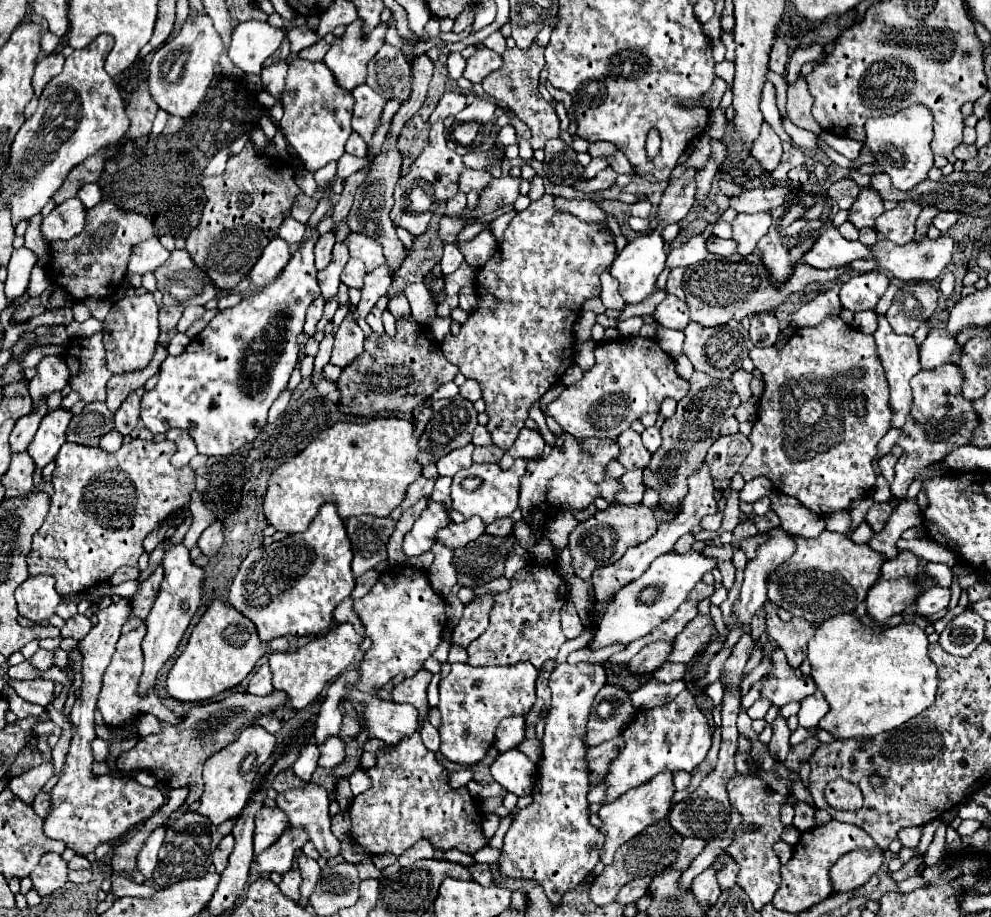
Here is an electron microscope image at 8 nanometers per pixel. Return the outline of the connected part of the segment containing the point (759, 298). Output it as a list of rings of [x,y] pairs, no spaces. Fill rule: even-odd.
[[[754,253],[750,255],[706,255],[706,259],[690,265],[682,277],[682,289],[686,293],[686,305],[690,309],[690,319],[702,323],[704,327],[716,327],[724,325],[730,319],[742,321],[746,315],[754,315],[760,311],[774,311],[780,307],[788,295],[802,291],[810,283],[830,283],[840,279],[848,271],[846,267],[834,267],[834,269],[814,269],[802,261],[794,263],[794,271],[786,283],[772,283],[768,269],[764,267],[762,259]]]

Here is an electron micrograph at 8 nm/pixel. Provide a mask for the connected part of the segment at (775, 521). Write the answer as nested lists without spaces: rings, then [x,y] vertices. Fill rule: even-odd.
[[[770,511],[768,515],[764,515],[764,517],[754,517],[754,523],[756,523],[756,527],[758,527],[758,531],[760,533],[768,533],[770,529],[774,529],[774,527],[780,527],[780,519],[778,519],[778,515],[774,513],[774,511]]]

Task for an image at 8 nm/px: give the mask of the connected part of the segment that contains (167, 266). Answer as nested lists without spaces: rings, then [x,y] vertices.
[[[186,249],[172,251],[168,261],[154,271],[154,277],[166,307],[204,305],[218,293],[210,279],[206,279],[206,273],[194,267]]]

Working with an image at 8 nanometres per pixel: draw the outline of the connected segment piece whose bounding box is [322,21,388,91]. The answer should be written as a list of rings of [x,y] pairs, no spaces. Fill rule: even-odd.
[[[358,21],[350,23],[342,37],[334,39],[330,51],[324,55],[322,63],[332,71],[338,87],[352,91],[354,87],[366,81],[366,65],[374,57],[374,51],[384,45],[384,33],[388,25],[380,23],[366,39],[358,35],[360,31]]]

